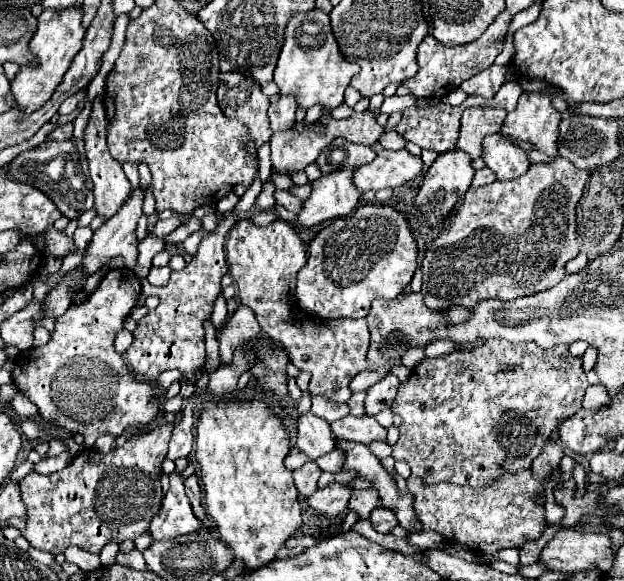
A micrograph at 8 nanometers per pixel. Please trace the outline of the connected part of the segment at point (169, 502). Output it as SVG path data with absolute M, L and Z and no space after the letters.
M188 458L176 460L176 470L170 474L170 490L162 500L160 512L152 518L148 534L154 540L168 540L182 534L196 532L200 528L198 518L192 512L188 496L184 492L184 482L178 475L187 467Z

